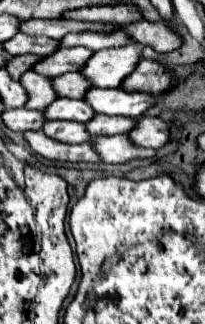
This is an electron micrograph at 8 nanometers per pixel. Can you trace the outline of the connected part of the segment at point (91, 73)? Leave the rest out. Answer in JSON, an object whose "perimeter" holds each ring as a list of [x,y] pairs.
{"perimeter":[[[124,45],[116,49],[96,51],[92,61],[80,71],[94,87],[120,87],[122,81],[136,69],[142,59],[140,45]]]}

